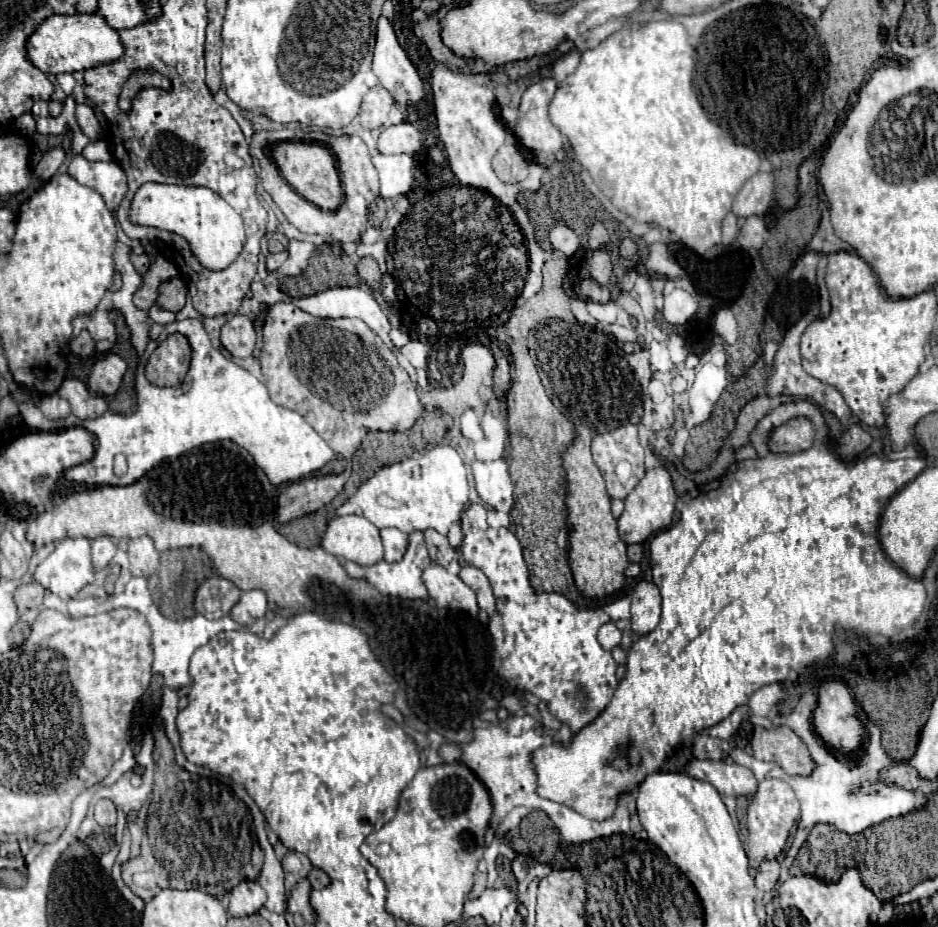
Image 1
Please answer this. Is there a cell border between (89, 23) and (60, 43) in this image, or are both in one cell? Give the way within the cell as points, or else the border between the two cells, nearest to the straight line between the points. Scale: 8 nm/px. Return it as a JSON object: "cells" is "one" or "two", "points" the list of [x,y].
{"cells":"one","points":[[76,34]]}

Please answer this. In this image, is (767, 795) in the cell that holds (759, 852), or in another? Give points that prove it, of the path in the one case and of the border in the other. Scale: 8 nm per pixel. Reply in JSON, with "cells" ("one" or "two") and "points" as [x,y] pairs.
{"cells":"one","points":[[765,829]]}

